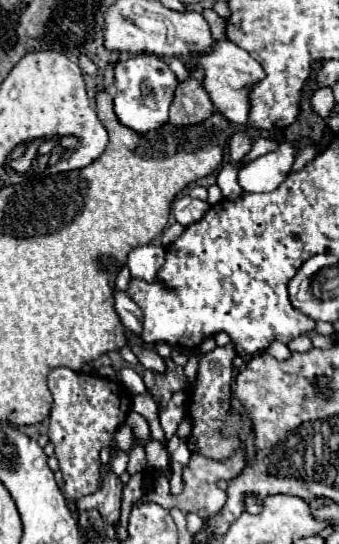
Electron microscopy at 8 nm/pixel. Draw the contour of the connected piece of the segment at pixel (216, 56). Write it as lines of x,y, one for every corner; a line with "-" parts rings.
217,41
211,53
185,59
187,69
191,69
195,65
203,65
203,69
205,69
203,85
205,85
215,109
221,111
229,121
245,125
245,121
249,117
249,109
251,109
249,93
251,93
253,85
265,77
263,67
247,51
243,51
239,45
235,45
231,41

